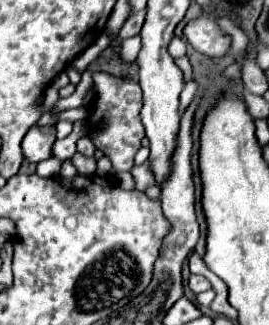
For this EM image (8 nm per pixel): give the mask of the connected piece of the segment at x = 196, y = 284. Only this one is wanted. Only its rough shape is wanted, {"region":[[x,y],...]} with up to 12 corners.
{"region":[[191,274],[189,288],[195,294],[209,290],[207,278]]}

